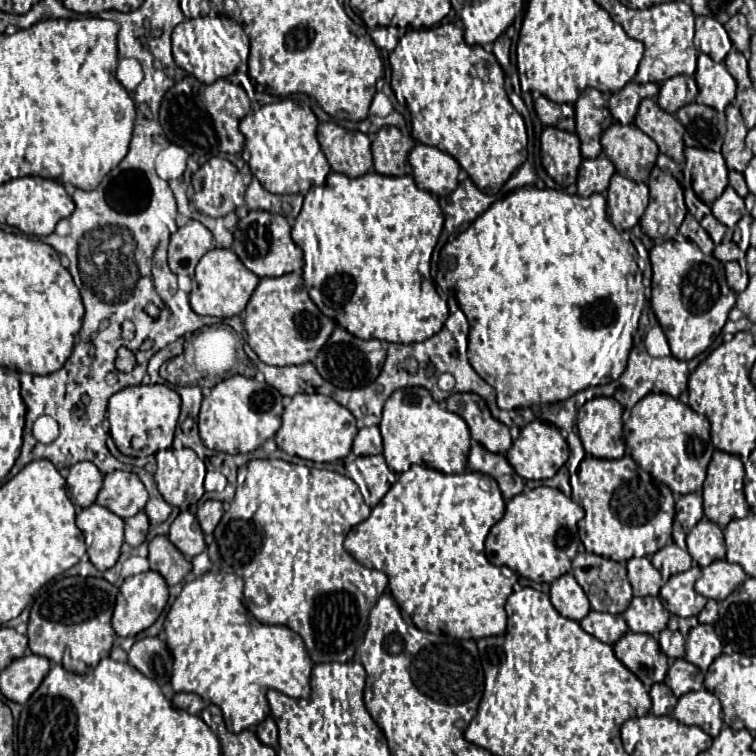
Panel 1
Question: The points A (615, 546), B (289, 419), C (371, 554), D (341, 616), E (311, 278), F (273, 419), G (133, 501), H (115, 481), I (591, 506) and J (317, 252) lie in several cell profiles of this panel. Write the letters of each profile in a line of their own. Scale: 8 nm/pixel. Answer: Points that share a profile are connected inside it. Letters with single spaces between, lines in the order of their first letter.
A I
B
C
D
E J
F
G H

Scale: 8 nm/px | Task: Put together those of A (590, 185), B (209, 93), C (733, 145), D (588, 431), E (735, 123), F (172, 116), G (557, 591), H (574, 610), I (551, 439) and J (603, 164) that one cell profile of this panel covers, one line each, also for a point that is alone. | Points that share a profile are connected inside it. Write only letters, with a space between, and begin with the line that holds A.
A J
B F
C E
D
G H
I

